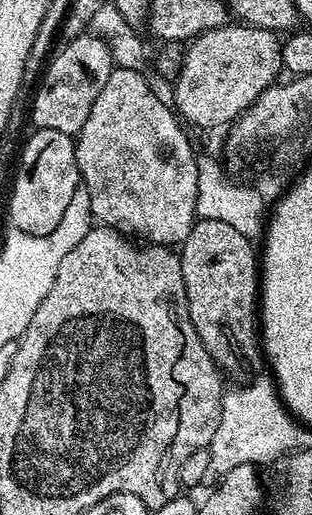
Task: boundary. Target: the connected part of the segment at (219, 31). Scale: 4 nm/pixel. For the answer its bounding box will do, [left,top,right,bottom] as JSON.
[173,24,283,130]

